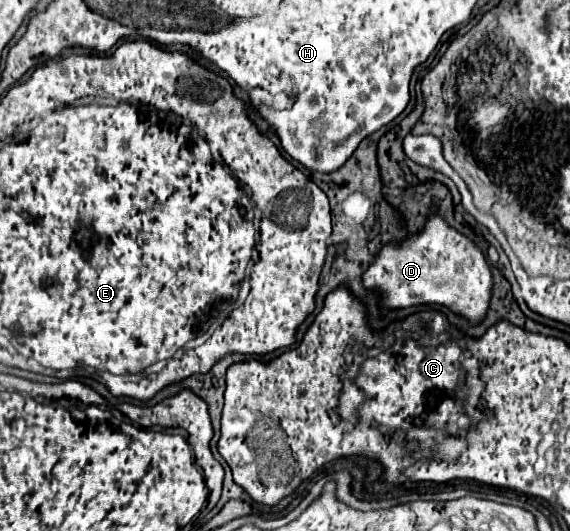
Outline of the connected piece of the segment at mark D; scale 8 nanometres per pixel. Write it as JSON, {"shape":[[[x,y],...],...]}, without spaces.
{"shape":[[[430,215],[424,231],[400,245],[388,245],[364,273],[364,287],[382,291],[386,309],[418,303],[438,303],[478,323],[488,309],[492,275],[482,251],[462,233],[452,229],[438,215]]]}

